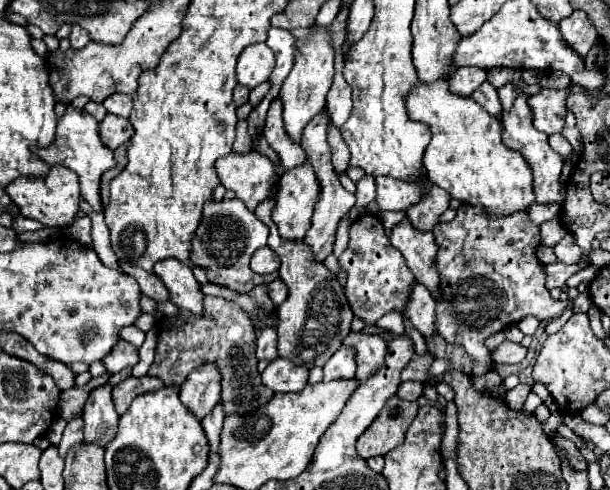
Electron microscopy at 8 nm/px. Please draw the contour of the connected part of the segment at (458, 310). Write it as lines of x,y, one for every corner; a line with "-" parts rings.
460,205
456,217
450,223
438,223
432,229
438,255
436,255
436,271
440,275
440,297
436,299
436,331
452,345
460,345
472,357
474,377
486,375
490,371
492,359
484,341
502,331
508,325
516,325
526,315
534,315
536,319
554,319
564,309
566,303
560,303
550,297
550,291
544,287
544,269
536,259
536,247
540,245
540,227
534,225
528,213
514,213
514,217
506,217
506,221
486,221
480,209
472,205

